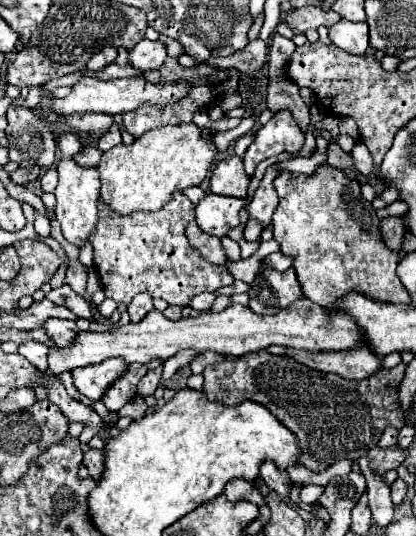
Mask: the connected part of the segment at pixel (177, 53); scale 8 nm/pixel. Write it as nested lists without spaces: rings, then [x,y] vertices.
[[[161,34],[159,40],[166,46],[168,56],[180,57],[184,54],[184,48],[180,43],[175,43],[174,39]]]

